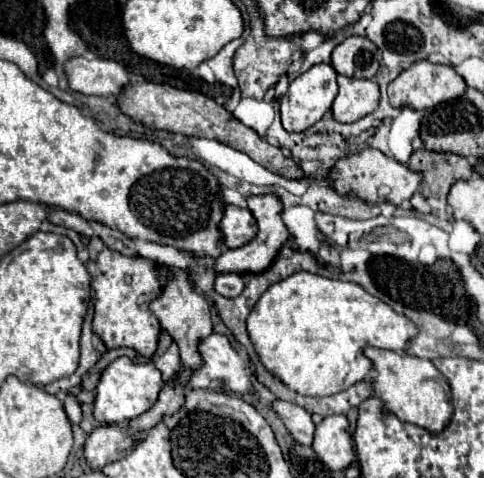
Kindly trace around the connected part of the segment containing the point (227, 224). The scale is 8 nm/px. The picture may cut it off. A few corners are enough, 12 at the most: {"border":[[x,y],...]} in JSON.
{"border":[[228,205],[218,229],[224,247],[236,249],[256,235],[248,209]]}

